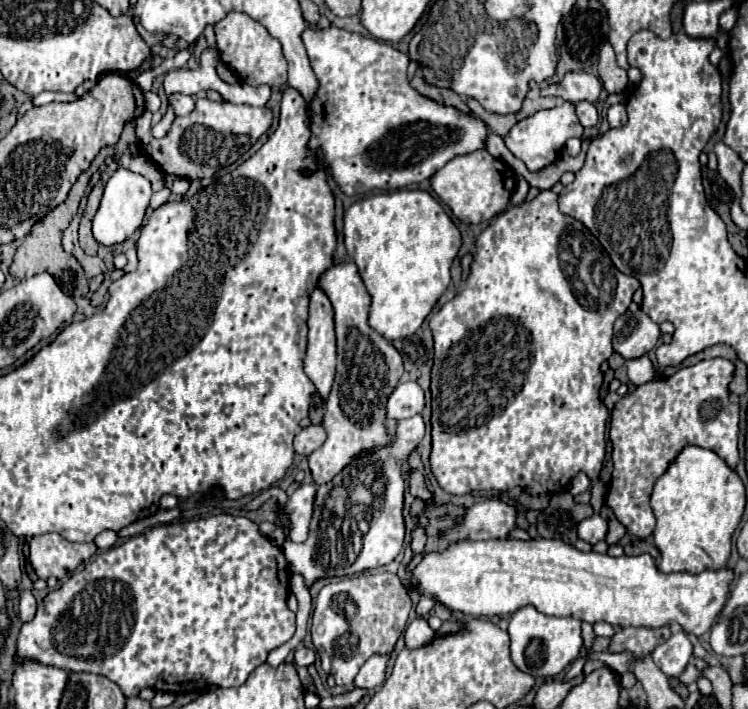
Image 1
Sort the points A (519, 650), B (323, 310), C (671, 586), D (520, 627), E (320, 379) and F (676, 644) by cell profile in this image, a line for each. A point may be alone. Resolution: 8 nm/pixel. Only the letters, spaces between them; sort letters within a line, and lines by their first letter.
A D
B E
C
F

